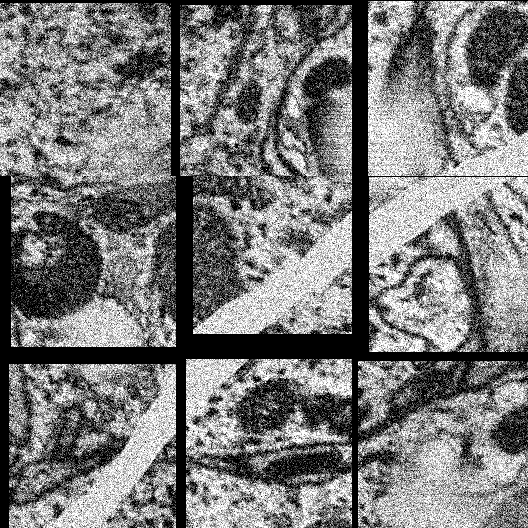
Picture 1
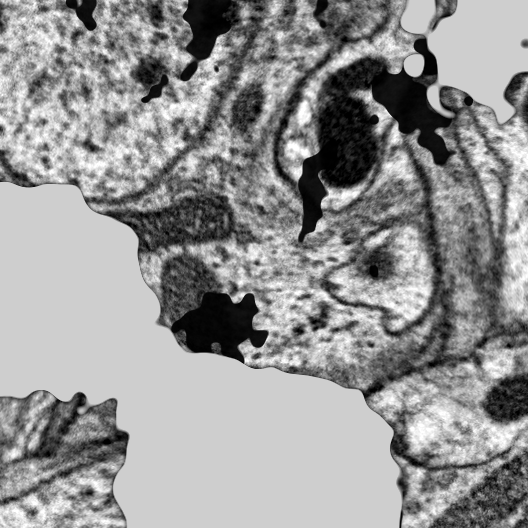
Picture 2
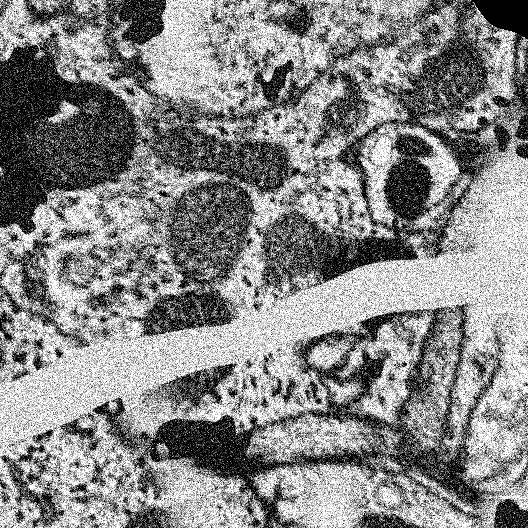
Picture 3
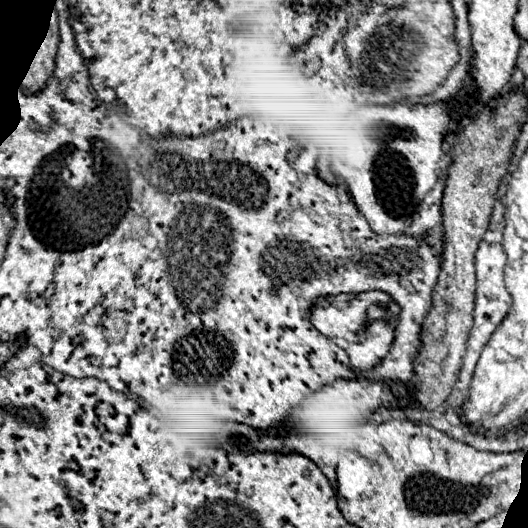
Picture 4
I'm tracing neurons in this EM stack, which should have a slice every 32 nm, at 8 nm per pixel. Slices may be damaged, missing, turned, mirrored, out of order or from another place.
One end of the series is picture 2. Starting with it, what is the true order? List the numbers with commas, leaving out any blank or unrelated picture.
2, 1, 4, 3

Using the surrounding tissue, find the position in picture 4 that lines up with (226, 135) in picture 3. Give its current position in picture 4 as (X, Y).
(199, 152)

